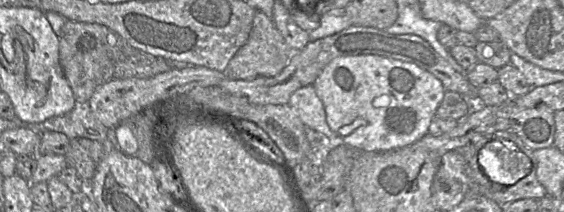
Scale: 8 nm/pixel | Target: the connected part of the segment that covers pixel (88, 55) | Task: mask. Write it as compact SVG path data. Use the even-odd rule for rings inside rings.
M66 21L59 36L60 64L76 102L89 102L98 87L115 79L115 64L133 55L150 54L132 47L117 32L102 24Z

